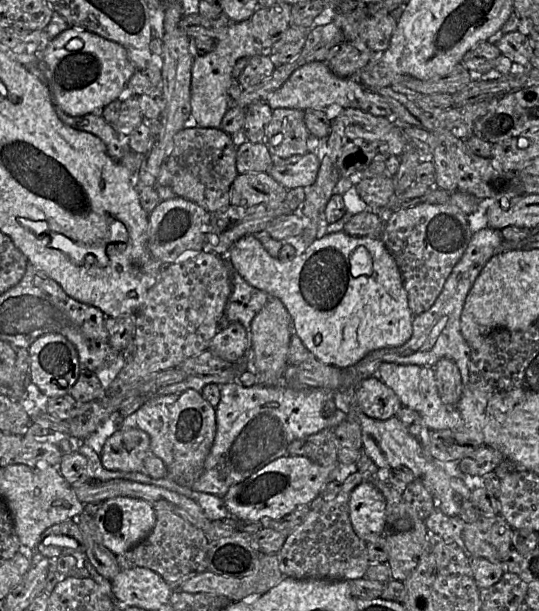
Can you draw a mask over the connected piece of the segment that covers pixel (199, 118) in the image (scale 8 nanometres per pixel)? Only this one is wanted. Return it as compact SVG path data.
M250 19L231 23L226 35L215 41L212 51L204 56L194 57L191 69L190 122L202 128L219 128L224 114L231 107L228 89L237 60L242 57L249 60L252 56L267 52L253 37Z

